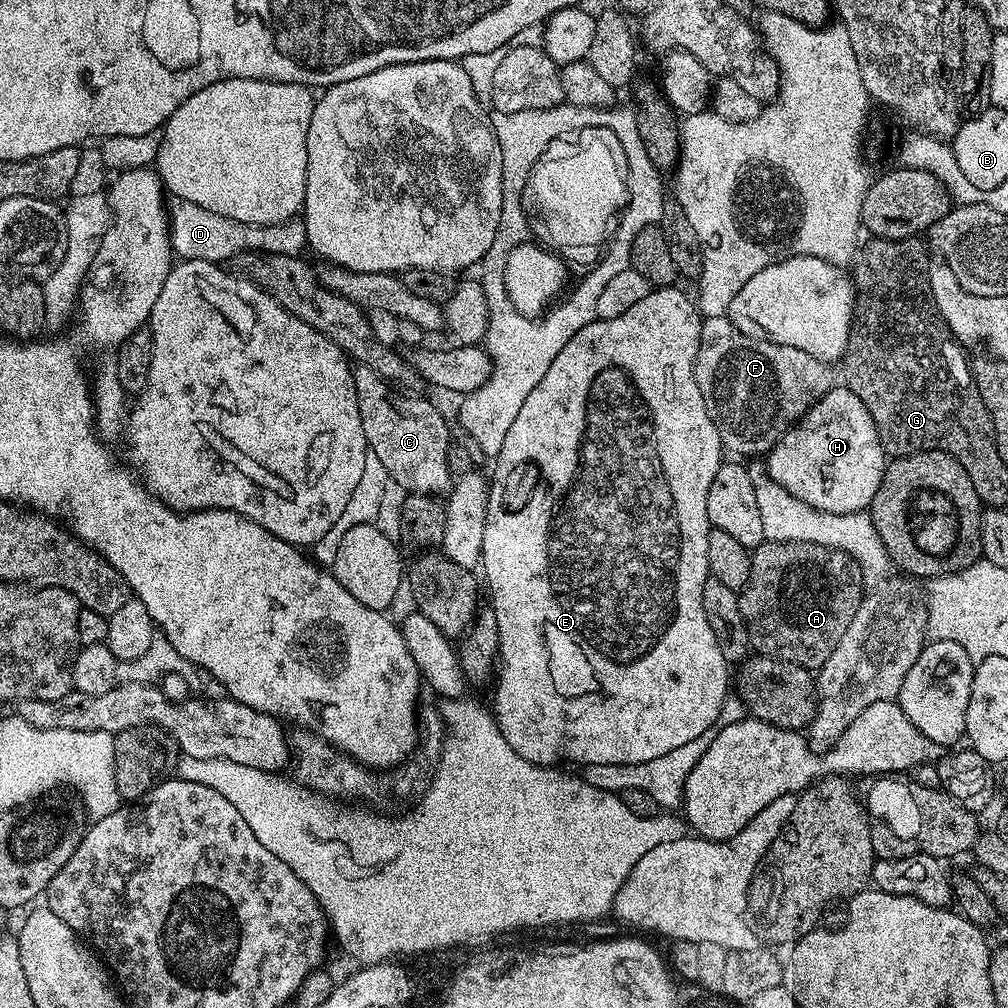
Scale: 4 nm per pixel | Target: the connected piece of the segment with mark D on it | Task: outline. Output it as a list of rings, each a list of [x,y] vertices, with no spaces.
[[[173,199],[168,213],[168,226],[174,237],[175,255],[180,260],[205,260],[223,265],[243,252],[300,256],[308,248],[304,221],[300,218],[287,220],[284,224],[247,224],[234,222],[234,218],[226,218],[214,210],[194,206],[194,202]]]

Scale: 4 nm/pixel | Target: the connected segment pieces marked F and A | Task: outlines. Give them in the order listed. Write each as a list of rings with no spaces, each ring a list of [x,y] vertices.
[[[727,315],[703,317],[700,325],[700,345],[696,355],[698,390],[702,390],[706,410],[716,423],[721,445],[740,456],[768,453],[780,441],[780,435],[802,419],[809,408],[833,387],[834,380],[828,368],[825,361],[815,360],[801,348],[776,344],[770,339],[755,340],[744,336],[742,330],[732,325]]]
[[[765,540],[751,553],[750,578],[738,592],[751,651],[819,670],[865,598],[864,572],[850,554],[814,542]]]

